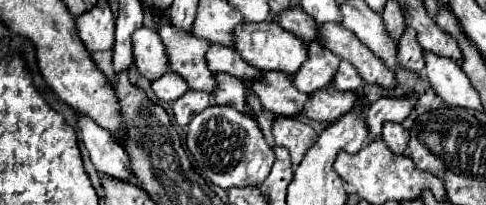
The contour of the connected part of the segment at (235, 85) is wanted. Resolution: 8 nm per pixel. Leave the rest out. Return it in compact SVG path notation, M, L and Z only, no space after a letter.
M216 76L216 92L212 94L216 104L226 104L226 106L236 106L240 112L248 114L248 106L246 106L246 96L250 92L244 88L244 84L232 76Z

